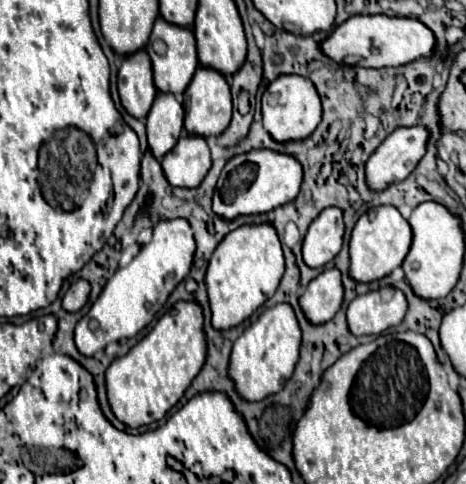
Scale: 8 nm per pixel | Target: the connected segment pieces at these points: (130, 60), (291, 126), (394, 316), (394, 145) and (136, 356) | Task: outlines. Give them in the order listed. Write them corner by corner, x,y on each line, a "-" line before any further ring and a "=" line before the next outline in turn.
145,50
127,56
119,68
119,98
121,106
137,120
145,118
151,110
151,100
155,100
155,84
151,72
151,60
=
297,74
279,76
275,82
271,82
267,92
263,94
261,104
263,104
263,126
275,142
305,140
307,136
311,136
311,132
315,132
321,120
321,100
315,86
311,84
311,80
=
385,286
357,296
347,308
347,326
353,336
377,336
397,326
407,312
407,300
401,290
=
413,126
413,128
397,128
393,134
389,134
379,146
377,150
369,156
367,164
365,164
365,180
367,186
371,188
371,192
381,192
391,184
397,184
399,180
405,180
415,166
419,164
419,160
425,154
425,144
427,144
427,136
429,132
423,126
=
177,302
175,312
161,316
137,346
133,346
125,356
113,360
107,368
105,388
115,418
129,428
161,420
199,374
205,352
207,344
201,306
197,302

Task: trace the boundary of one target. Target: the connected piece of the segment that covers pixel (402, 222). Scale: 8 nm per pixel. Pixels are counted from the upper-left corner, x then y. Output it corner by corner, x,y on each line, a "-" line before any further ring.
377,206
375,208
375,220
369,222
367,214
363,214
349,238
349,276
355,282
375,282
383,276
391,274
397,266
401,266
403,258
409,252
411,246
411,226
409,222
399,214
395,206

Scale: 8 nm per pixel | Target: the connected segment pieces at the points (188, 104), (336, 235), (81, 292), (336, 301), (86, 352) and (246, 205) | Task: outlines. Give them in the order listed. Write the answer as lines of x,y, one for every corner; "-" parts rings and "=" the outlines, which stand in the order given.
199,66
189,88
183,94
183,108
185,108
185,132
189,136
219,136
231,122
231,92
225,78
209,68
=
325,208
309,226
303,238
303,262
321,268
331,262
343,244
343,214
339,208
=
77,280
75,284
71,284
71,288
65,292
63,296
63,308
67,312
79,312
87,298
89,298
89,292
91,292
91,286
87,280
=
331,268
323,270
317,278
313,278
305,292
299,296
299,306
309,324
325,324
335,316
343,302
343,284
341,272
=
161,220
153,228
153,238
127,268
117,270
105,284
99,298
91,304
89,312
75,326
75,344
83,356
93,356
109,342
133,338
143,330
155,314
163,308
175,286
189,274
195,252
195,240
187,220
=
251,150
231,158
215,186
213,208
223,220
235,220
243,214
265,214
297,198
303,180
301,164
287,154
277,154
273,150

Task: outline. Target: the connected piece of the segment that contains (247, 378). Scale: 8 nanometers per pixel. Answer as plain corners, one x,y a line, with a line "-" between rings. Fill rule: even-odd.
277,304
267,308
257,322
253,322
233,344
229,360
229,378
235,384
235,390
243,400
263,400
279,392
285,382
291,378
295,364
299,360
301,330
295,318
295,312
289,304

